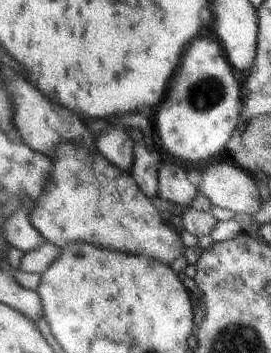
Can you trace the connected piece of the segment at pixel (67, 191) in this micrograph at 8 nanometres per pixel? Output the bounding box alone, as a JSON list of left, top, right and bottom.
[29,142,186,266]

